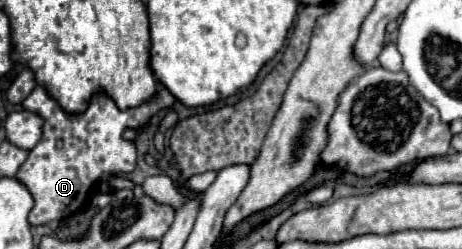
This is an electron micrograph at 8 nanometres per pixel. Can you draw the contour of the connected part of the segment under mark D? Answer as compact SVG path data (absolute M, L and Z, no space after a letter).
M35 86L33 92L23 100L23 110L35 112L43 118L43 136L39 144L29 150L27 160L17 172L17 180L31 192L35 206L31 208L27 220L31 226L41 226L51 220L65 220L77 214L89 196L89 190L95 182L103 180L107 174L133 172L137 150L133 142L123 140L125 128L139 128L153 114L171 106L175 98L159 86L159 92L153 100L121 112L111 98L105 94L93 96L87 112L71 116L65 114L57 102L47 94L43 86Z

